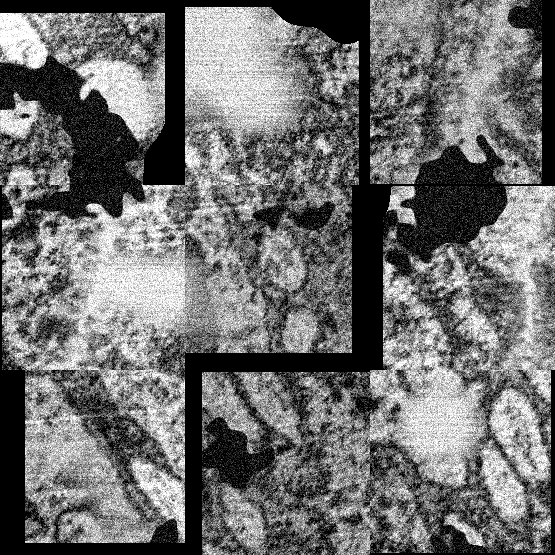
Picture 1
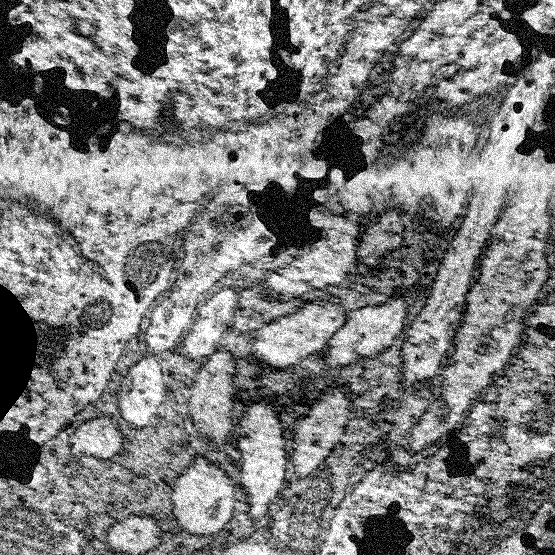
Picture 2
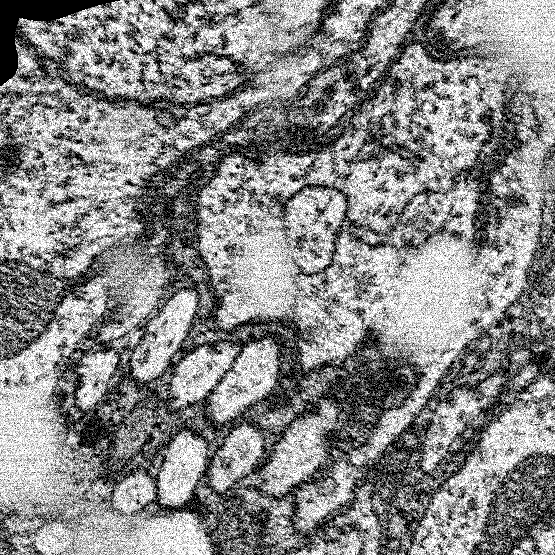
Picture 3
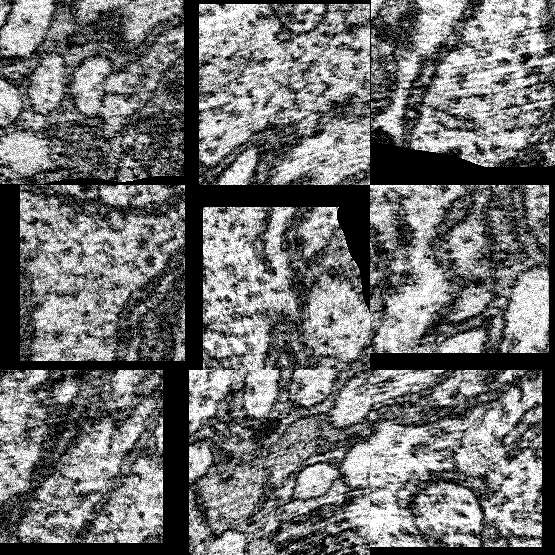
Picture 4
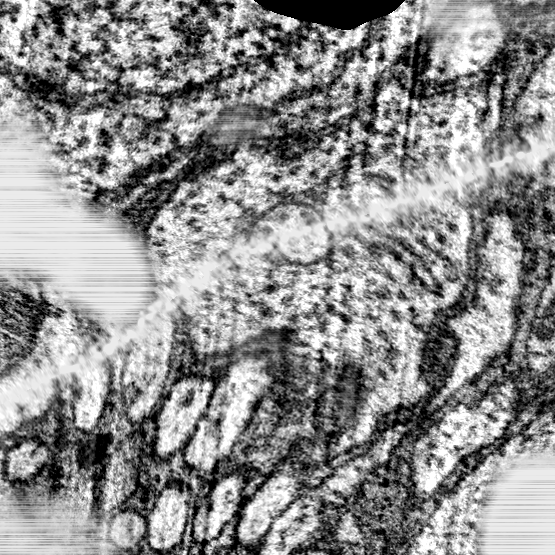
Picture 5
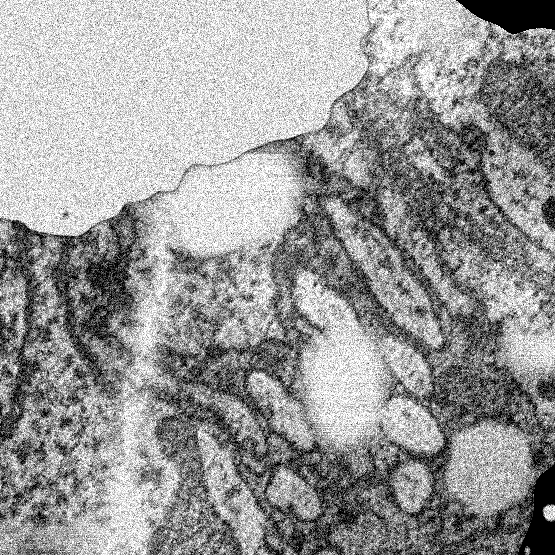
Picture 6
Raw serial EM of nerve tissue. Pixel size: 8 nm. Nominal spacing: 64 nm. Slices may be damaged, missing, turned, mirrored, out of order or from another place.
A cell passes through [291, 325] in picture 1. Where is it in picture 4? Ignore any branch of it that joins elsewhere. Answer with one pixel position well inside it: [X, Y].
[197, 460]

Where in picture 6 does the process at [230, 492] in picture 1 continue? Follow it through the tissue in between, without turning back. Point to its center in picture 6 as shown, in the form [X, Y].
[404, 359]

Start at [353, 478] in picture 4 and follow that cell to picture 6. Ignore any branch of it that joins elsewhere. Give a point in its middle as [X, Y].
[406, 422]

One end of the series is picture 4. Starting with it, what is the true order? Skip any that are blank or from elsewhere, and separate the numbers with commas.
4, 5, 3, 6, 1, 2

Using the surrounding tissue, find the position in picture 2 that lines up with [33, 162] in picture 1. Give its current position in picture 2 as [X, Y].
[158, 547]

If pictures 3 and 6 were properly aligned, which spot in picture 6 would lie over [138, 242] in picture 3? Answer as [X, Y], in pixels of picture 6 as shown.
[177, 414]

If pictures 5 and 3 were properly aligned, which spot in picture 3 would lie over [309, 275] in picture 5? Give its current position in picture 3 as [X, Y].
[305, 283]

